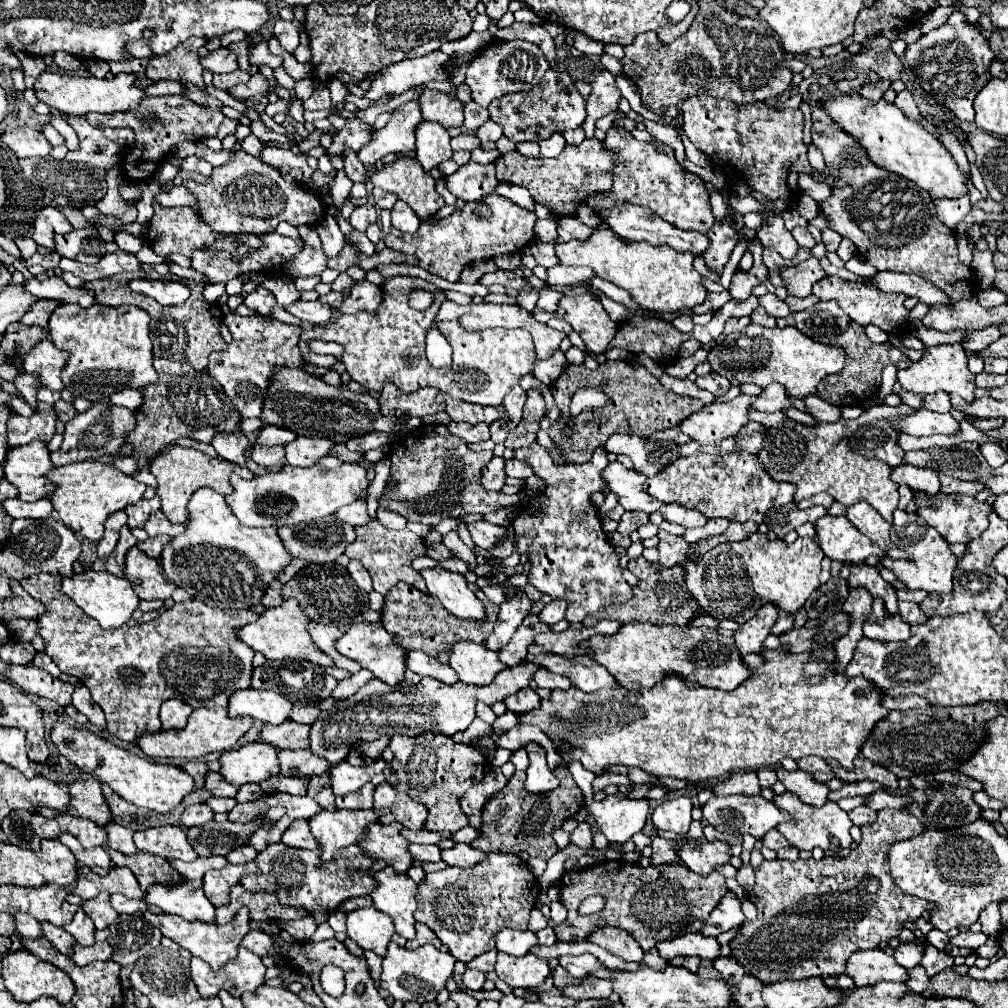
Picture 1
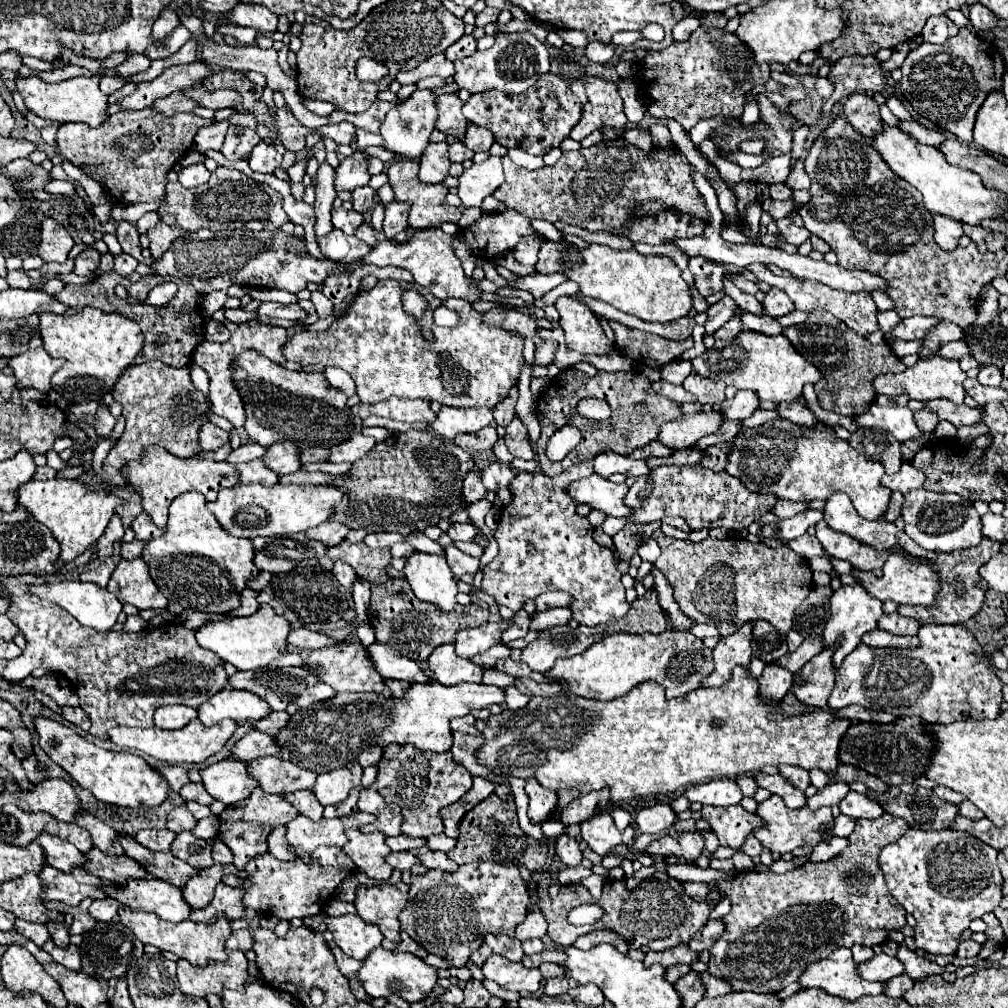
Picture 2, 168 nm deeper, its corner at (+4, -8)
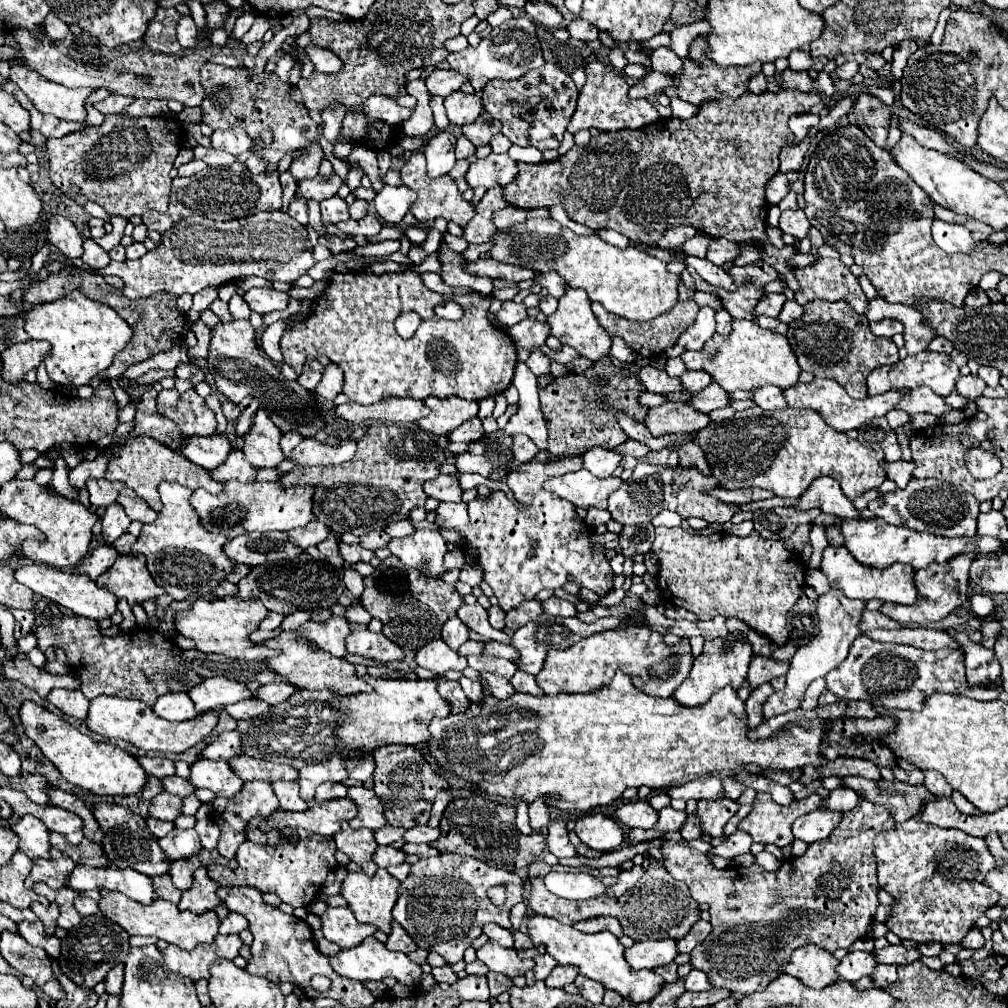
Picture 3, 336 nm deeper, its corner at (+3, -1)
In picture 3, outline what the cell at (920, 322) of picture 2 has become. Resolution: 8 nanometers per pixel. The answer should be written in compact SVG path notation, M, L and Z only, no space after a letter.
M882 319L882 321L876 321L876 323L870 323L870 331L880 335L880 337L892 337L896 333L902 333L902 323L894 321L894 319Z

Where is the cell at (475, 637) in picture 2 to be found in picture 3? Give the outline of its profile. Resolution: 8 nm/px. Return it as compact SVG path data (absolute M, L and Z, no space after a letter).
M458 617L448 619L446 625L442 627L442 641L456 651L466 639L468 639L468 627Z

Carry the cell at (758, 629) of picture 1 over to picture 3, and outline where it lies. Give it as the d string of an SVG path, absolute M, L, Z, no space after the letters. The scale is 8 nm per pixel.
M712 639L712 641L704 643L704 651L694 659L694 665L692 665L688 677L672 693L672 699L678 705L698 707L698 705L706 703L710 699L710 695L724 685L730 685L732 689L740 689L744 685L746 675L748 675L748 665L752 659L752 647L742 639L732 639L732 643L734 643L732 649L724 651L726 643L728 643L728 639Z

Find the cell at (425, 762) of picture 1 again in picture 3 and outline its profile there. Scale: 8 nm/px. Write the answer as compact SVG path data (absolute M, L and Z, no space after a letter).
M384 745L374 749L372 753L376 761L374 769L374 793L384 805L384 817L388 825L392 827L416 827L416 825L426 825L430 819L430 809L434 803L434 797L438 791L448 789L448 781L434 773L434 769L424 761L424 757L404 745Z

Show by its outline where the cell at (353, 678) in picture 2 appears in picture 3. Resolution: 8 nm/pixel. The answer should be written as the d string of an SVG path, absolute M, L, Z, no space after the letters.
M286 631L280 637L268 639L264 643L272 649L280 649L280 655L272 657L272 659L266 659L266 665L274 673L282 675L286 679L286 683L292 683L300 689L328 689L328 691L334 691L338 695L354 695L354 693L372 689L362 677L356 677L356 671L354 671L352 663L348 663L344 659L338 659L338 657L332 657L326 651L310 651L306 641L294 631Z

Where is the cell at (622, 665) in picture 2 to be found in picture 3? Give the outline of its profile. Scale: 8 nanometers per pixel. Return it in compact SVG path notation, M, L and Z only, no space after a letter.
M628 627L592 633L564 651L550 651L544 659L542 671L536 675L536 683L546 695L558 693L586 693L606 685L616 671L632 677L632 685L650 697L670 697L672 691L686 679L690 665L694 663L688 639L676 645L666 645L662 635L650 627Z

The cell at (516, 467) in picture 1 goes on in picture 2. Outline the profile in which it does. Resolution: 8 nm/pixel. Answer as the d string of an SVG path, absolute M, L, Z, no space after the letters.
M491 462L483 472L481 472L481 478L483 478L483 484L487 490L501 490L501 488L507 488L513 478L516 476L516 471L509 466L509 464L503 464L503 462Z

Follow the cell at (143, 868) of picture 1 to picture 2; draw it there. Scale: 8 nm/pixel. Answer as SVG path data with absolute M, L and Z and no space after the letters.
M95 846L85 856L89 860L89 864L85 864L87 872L113 880L117 884L125 884L133 878L147 878L147 870L141 868L141 864L137 864L137 860L129 856L107 856Z

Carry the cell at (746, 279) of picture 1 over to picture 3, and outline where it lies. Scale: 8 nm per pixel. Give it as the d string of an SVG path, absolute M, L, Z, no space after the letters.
M700 307L696 321L678 337L676 345L684 349L702 349L704 343L714 335L714 309Z

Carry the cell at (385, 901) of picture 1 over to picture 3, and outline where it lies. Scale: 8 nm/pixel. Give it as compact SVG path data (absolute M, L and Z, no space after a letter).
M378 869L374 877L358 871L346 875L340 895L348 901L350 911L360 923L370 923L384 933L390 933L398 885L400 881L394 879L386 869Z

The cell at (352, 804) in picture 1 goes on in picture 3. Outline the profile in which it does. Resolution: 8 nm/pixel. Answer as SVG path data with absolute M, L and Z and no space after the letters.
M322 783L322 787L316 789L316 801L346 797L346 789L348 787L344 783Z

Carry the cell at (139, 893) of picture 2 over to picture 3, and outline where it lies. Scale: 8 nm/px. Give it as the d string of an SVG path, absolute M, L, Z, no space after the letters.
M76 865L68 875L66 885L74 891L120 891L130 899L150 905L156 899L150 877L134 869L114 869L114 867L88 867Z

